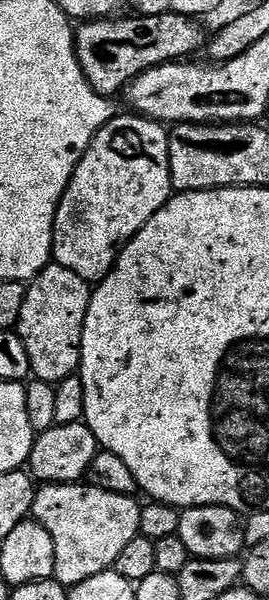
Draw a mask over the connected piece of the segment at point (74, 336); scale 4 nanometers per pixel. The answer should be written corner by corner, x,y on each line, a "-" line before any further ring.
50,263
28,286
19,322
19,332
31,350
31,369
36,380
50,383
60,383
78,372
82,338
94,296
91,285
75,270
57,264

